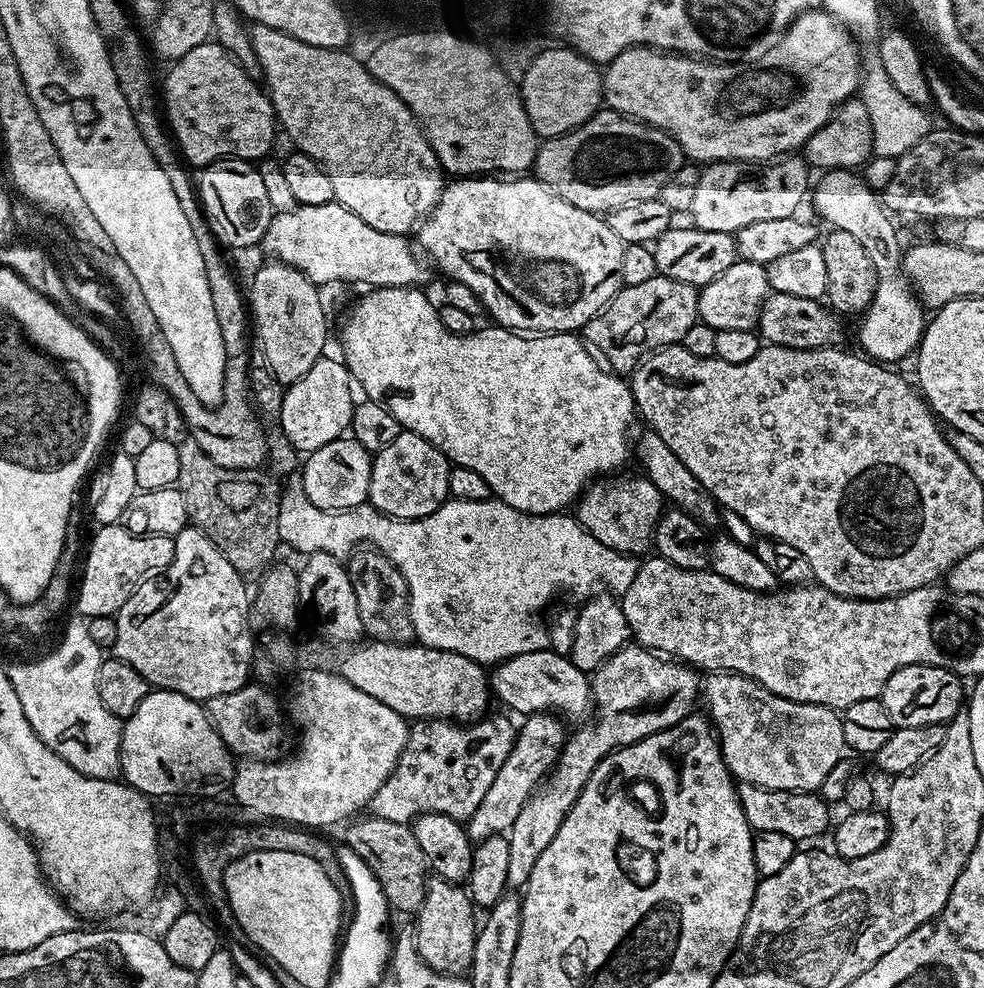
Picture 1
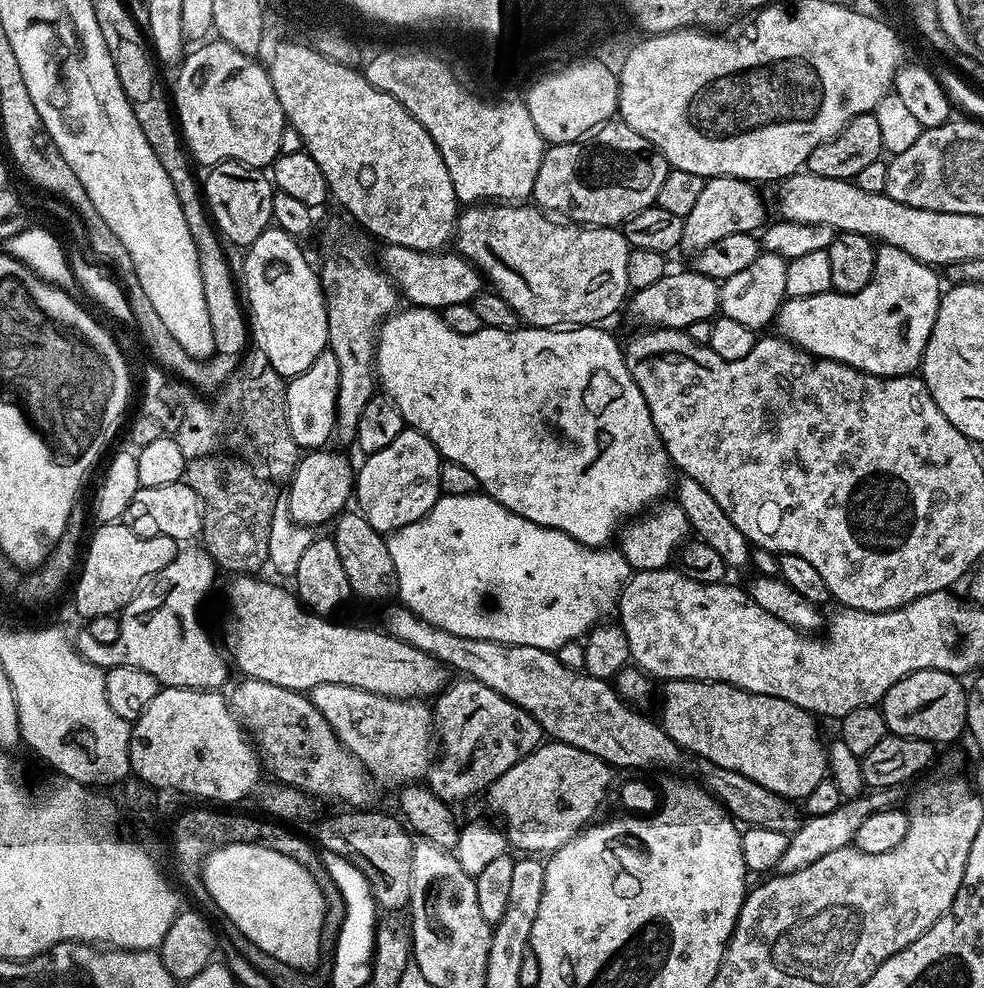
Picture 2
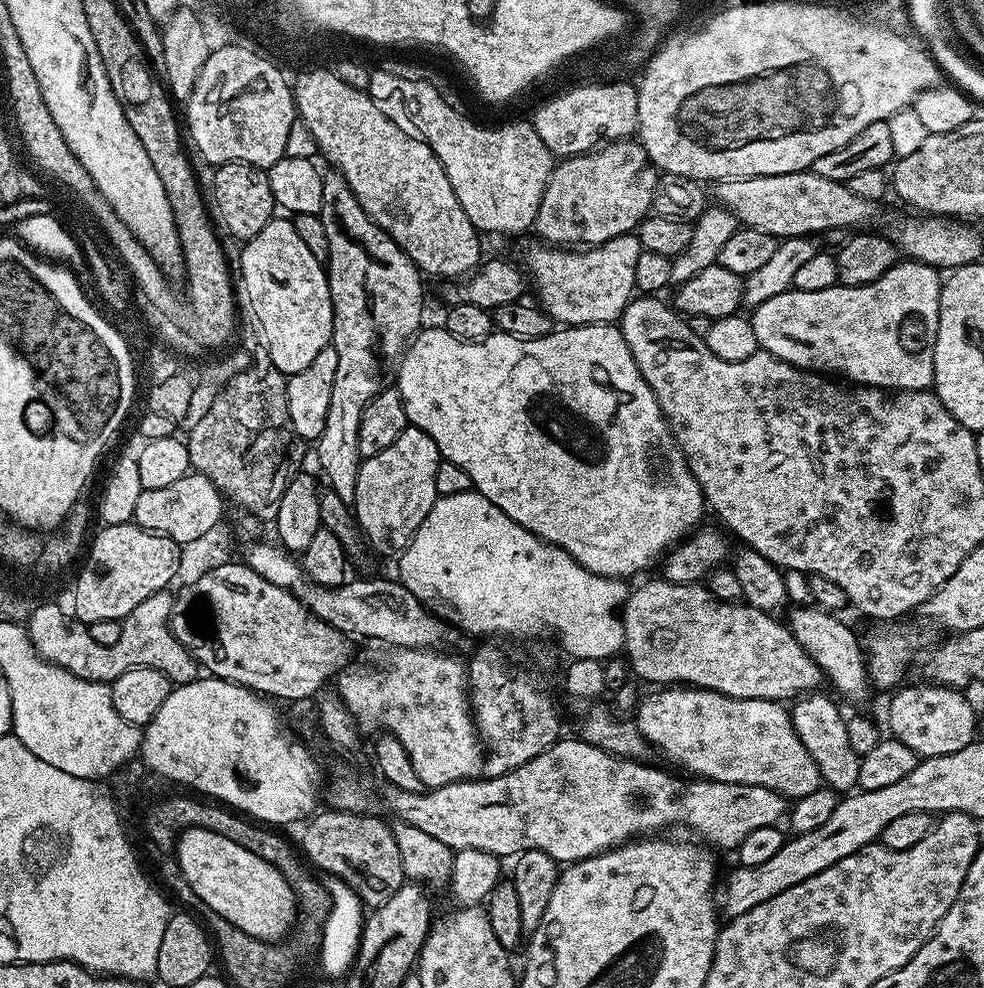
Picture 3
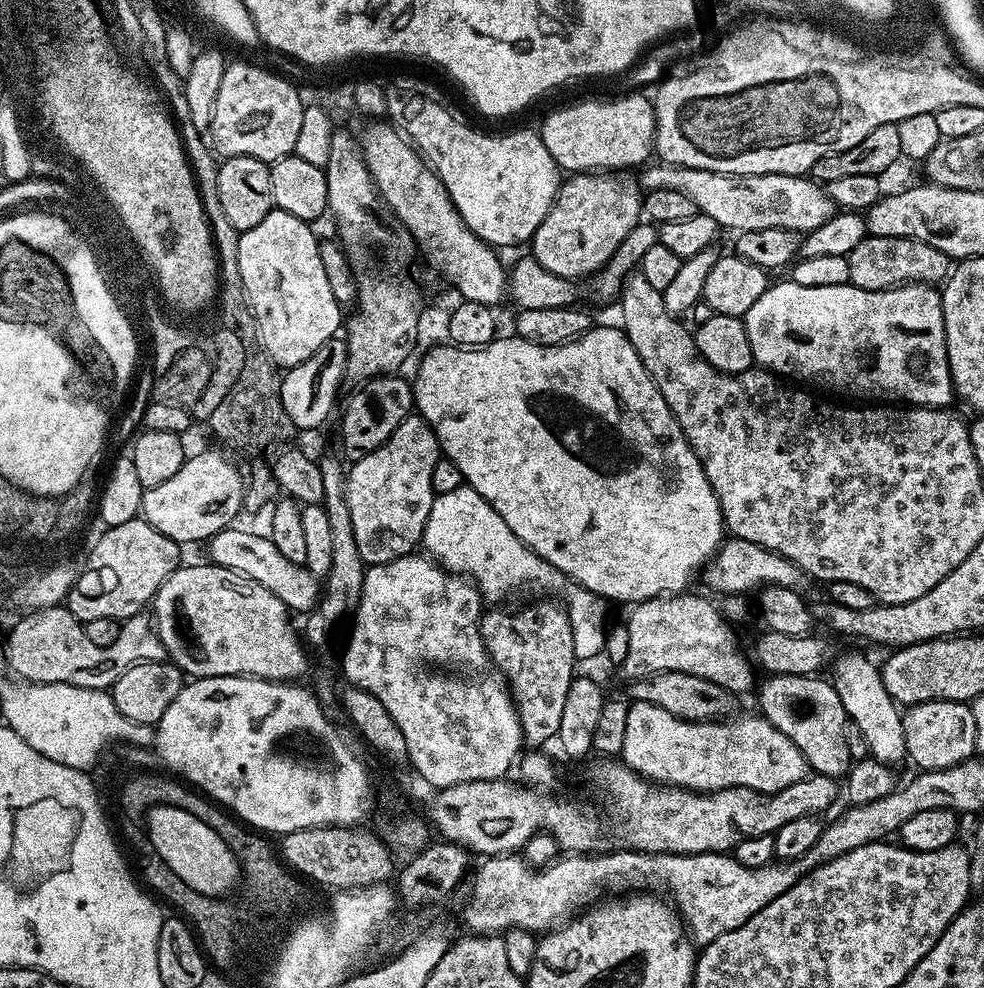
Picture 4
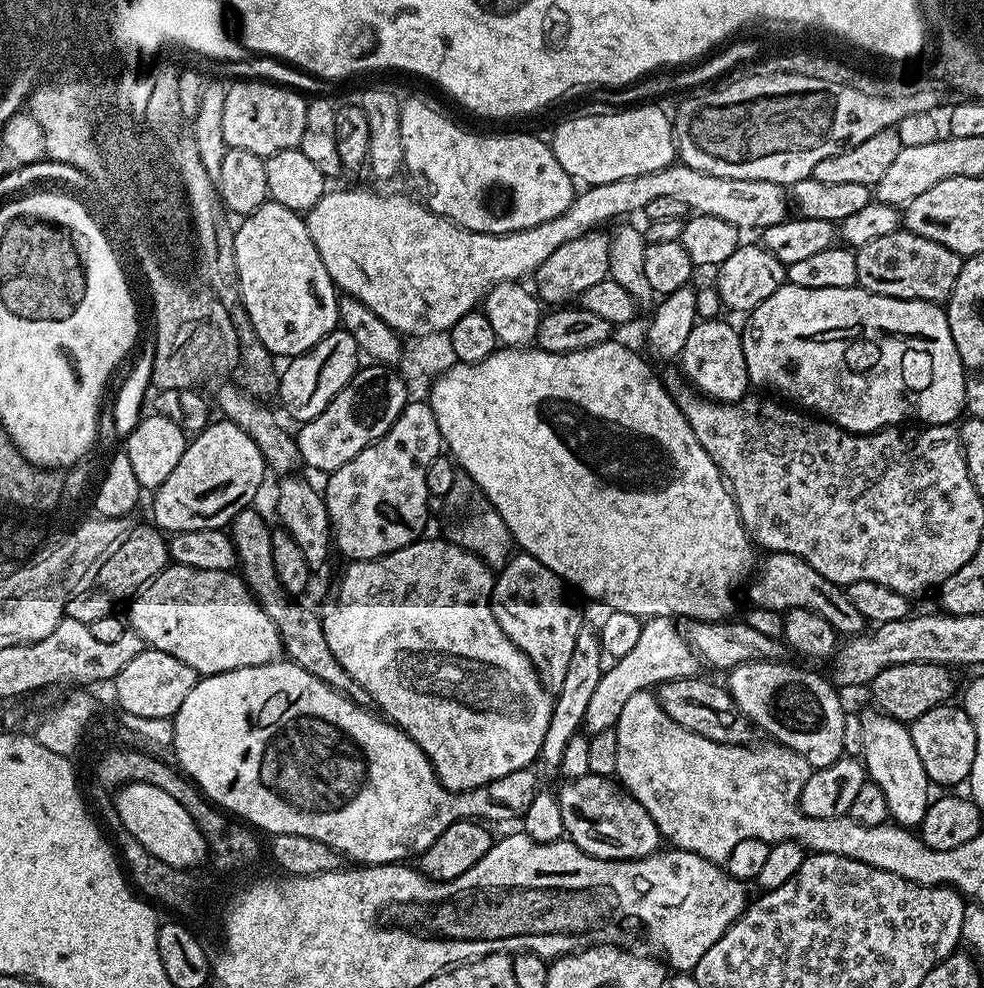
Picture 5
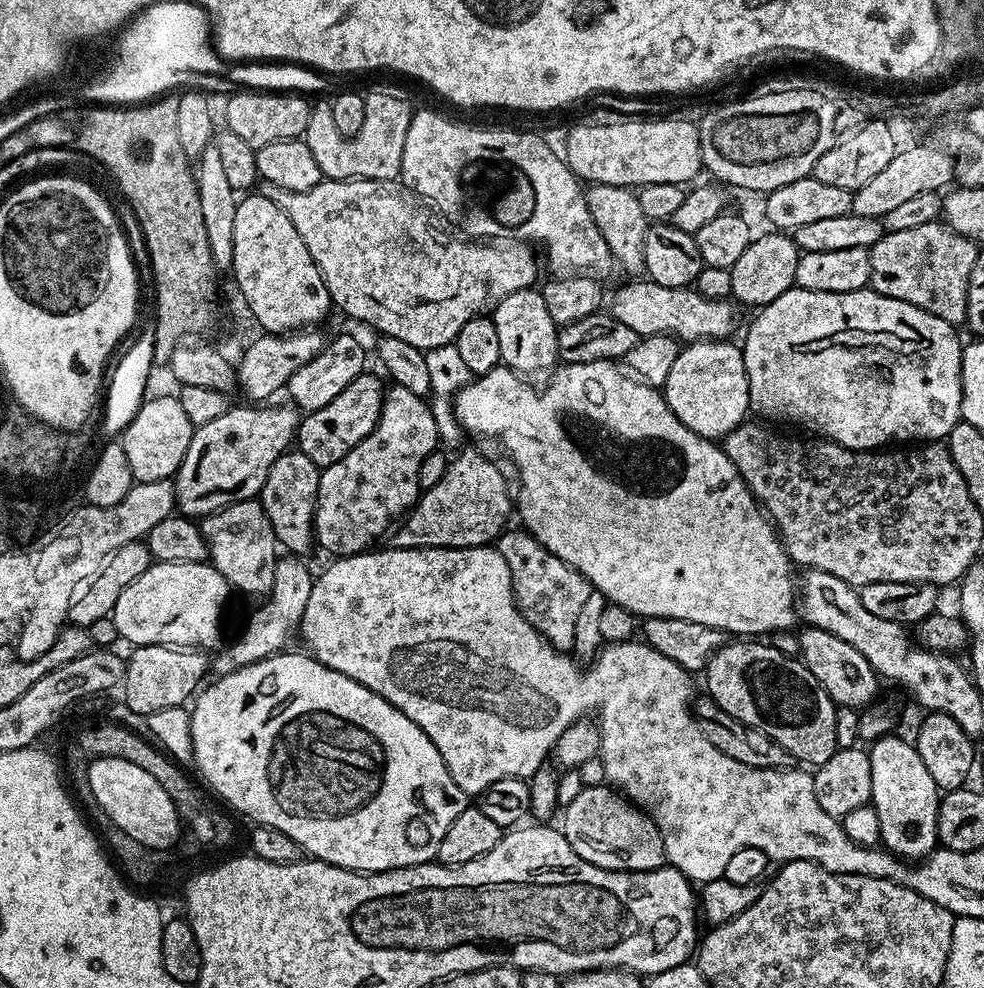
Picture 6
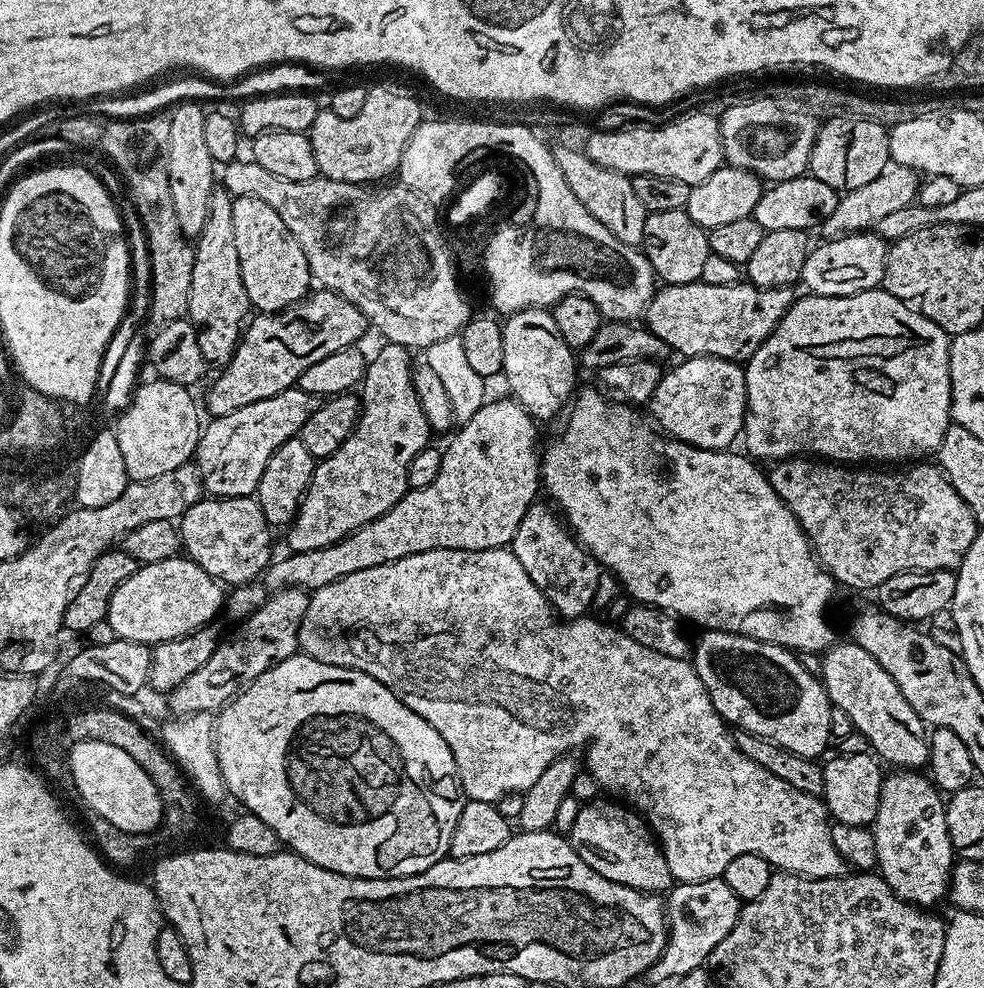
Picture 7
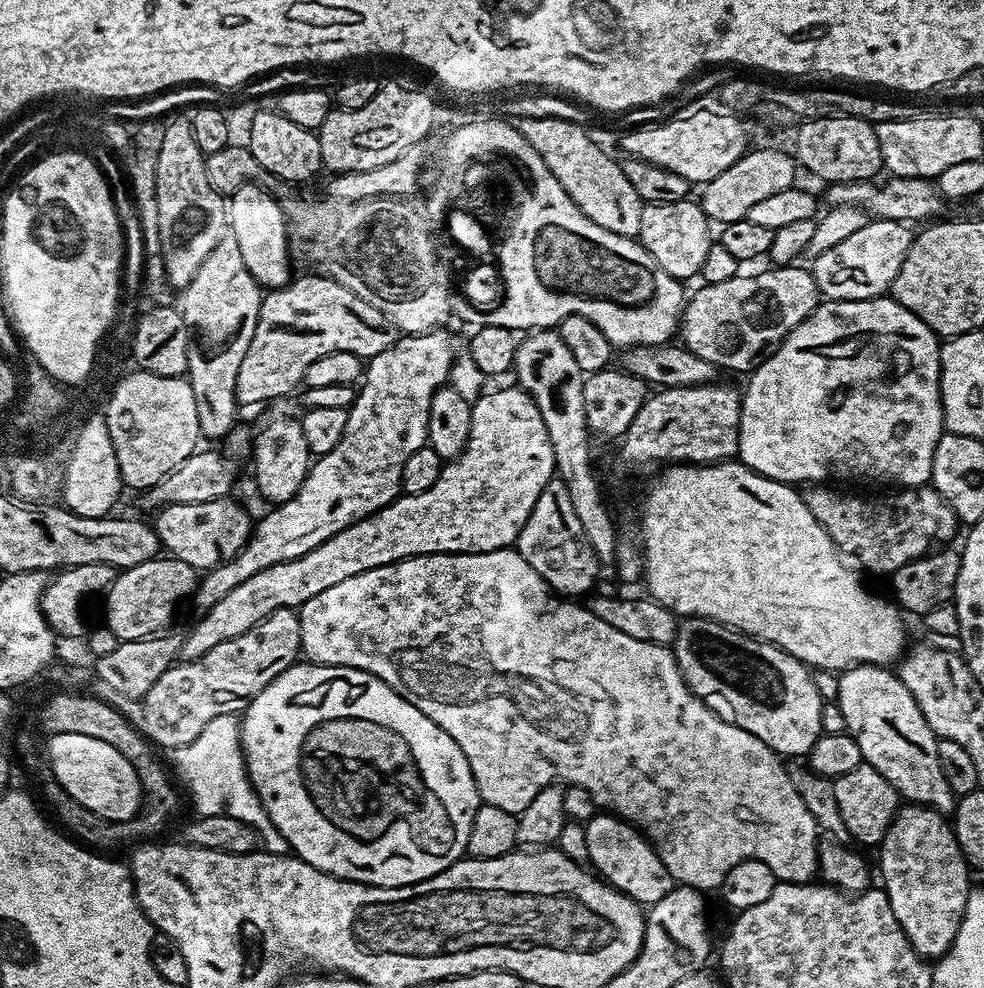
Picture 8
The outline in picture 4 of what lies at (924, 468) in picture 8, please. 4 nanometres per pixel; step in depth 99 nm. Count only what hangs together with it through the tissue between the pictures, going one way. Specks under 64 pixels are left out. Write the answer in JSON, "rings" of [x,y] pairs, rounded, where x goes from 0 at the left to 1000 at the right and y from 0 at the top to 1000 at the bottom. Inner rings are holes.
{"rings":[[[797,281],[794,287],[786,286],[758,314],[754,321],[758,330],[758,342],[762,342],[762,354],[765,365],[773,372],[779,372],[782,377],[789,378],[794,383],[806,381],[806,386],[822,385],[825,389],[838,389],[841,393],[847,393],[851,397],[851,402],[867,401],[870,407],[890,407],[893,401],[903,401],[903,406],[918,407],[923,411],[934,411],[936,413],[963,413],[966,405],[970,405],[967,396],[967,384],[965,383],[965,370],[963,369],[963,359],[961,358],[961,334],[959,333],[959,319],[957,318],[957,306],[955,296],[946,287],[915,287],[912,291],[901,291],[900,294],[876,294],[861,286],[856,289],[843,289],[838,293],[835,289],[811,289],[804,281]]]}

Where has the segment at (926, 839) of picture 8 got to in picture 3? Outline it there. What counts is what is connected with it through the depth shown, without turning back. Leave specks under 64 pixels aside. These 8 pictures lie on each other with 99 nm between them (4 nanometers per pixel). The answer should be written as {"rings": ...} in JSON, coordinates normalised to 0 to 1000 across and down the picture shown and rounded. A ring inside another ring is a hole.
{"rings":[[[825,611],[805,613],[800,616],[799,634],[805,639],[806,646],[819,658],[819,662],[833,676],[834,681],[862,709],[874,709],[884,697],[880,662],[876,657],[875,645],[866,641],[862,632],[857,632],[853,622],[839,619]]]}

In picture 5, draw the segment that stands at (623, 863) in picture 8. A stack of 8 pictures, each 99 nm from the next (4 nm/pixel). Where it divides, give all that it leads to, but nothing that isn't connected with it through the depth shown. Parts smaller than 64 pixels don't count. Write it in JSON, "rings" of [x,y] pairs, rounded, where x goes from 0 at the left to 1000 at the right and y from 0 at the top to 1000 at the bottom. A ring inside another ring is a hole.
{"rings":[[[597,784],[570,793],[567,809],[573,822],[573,840],[596,864],[613,870],[647,870],[672,857],[673,847],[665,828],[625,788]]]}

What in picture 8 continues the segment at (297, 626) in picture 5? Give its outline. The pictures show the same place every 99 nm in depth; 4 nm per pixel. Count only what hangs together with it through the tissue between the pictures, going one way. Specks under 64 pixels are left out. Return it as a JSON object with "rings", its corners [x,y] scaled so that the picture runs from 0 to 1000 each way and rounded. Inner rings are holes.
{"rings":[[[236,504],[226,506],[214,506],[213,508],[189,508],[188,510],[168,510],[166,514],[158,519],[157,533],[164,552],[171,555],[176,564],[189,569],[193,574],[200,577],[220,575],[228,568],[238,565],[252,551],[256,544],[258,533],[257,523],[252,523],[252,518],[244,510],[239,510]]]}

